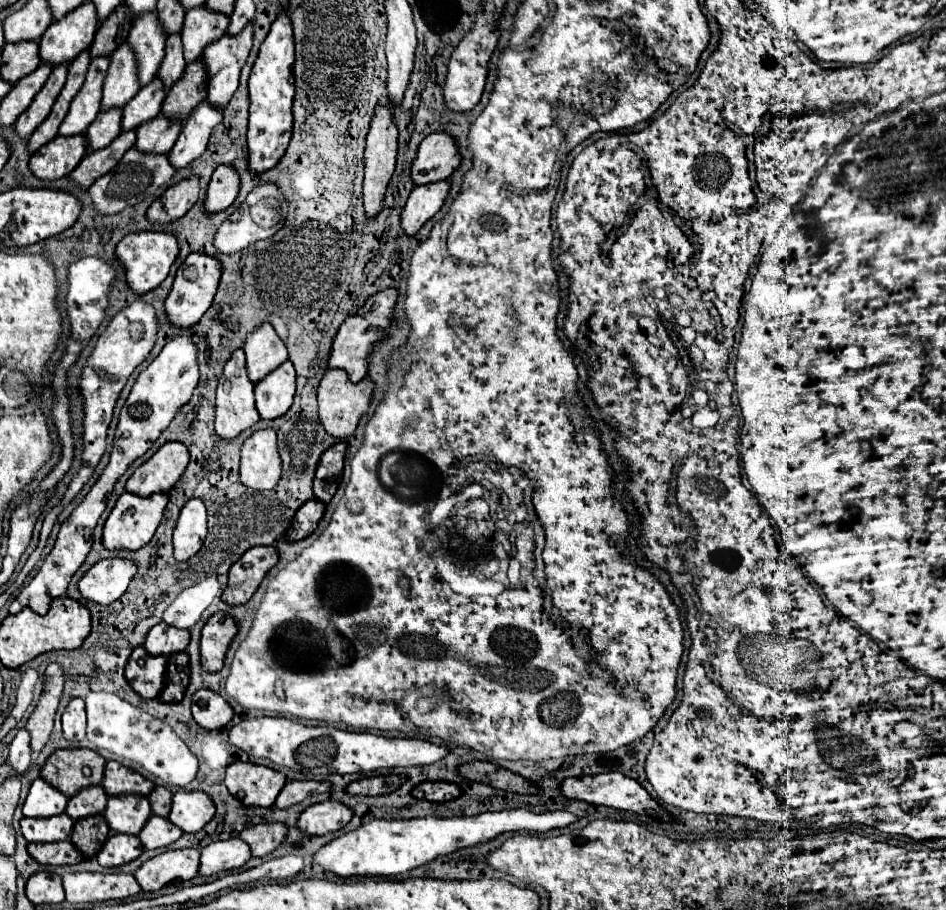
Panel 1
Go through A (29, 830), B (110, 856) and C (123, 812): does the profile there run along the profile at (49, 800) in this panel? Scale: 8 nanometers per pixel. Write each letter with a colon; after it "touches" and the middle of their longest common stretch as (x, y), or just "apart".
A: touches (44, 817)
B: apart
C: apart

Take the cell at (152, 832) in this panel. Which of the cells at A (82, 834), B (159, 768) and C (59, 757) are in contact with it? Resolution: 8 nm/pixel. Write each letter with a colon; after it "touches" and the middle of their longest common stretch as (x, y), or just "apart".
A: apart
B: apart
C: apart

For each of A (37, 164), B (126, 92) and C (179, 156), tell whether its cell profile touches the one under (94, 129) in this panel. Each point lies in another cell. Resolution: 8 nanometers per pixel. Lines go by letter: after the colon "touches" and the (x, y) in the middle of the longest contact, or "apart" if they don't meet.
A: touches (86, 142)
B: touches (111, 109)
C: apart

